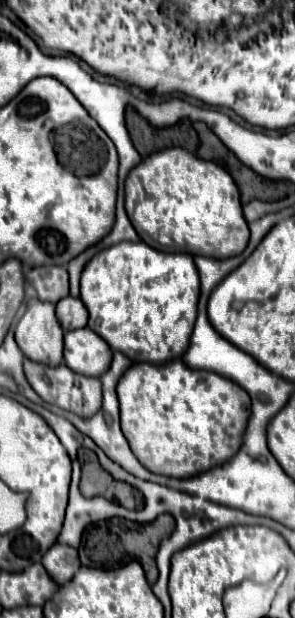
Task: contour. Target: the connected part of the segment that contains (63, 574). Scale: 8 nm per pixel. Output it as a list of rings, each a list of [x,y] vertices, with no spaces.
[[[54,543],[48,553],[42,557],[42,565],[46,567],[46,571],[50,573],[50,577],[62,585],[66,583],[74,571],[80,567],[78,561],[78,551],[70,545],[62,545],[62,543]]]

